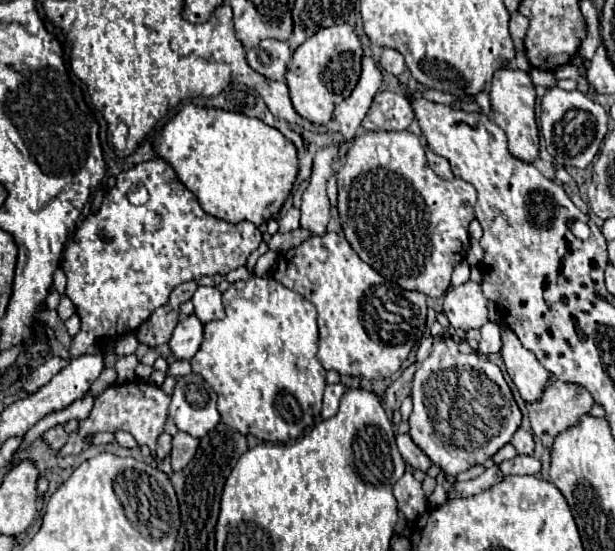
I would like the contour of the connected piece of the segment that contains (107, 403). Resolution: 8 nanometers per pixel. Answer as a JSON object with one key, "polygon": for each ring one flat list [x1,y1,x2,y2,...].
{"polygon":[[134,380,128,384,114,384,106,388,96,400,90,416,80,422,80,430,70,434,66,446,60,450,60,456,68,454,78,454,86,450,90,444,86,442,86,436,98,434,98,432,116,432,116,430,126,430,134,436,138,446,148,446,152,450,152,456,156,458,156,438,164,432,164,422,168,418,168,406,170,406,170,396,164,394,158,386,146,384,142,380]]}

